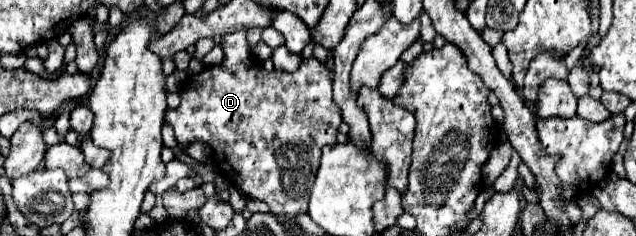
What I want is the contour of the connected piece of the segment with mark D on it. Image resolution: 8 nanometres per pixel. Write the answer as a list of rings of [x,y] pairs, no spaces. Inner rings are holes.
[[[245,31],[221,37],[219,45],[225,51],[223,61],[219,65],[205,67],[199,75],[189,77],[181,89],[179,107],[167,111],[167,121],[175,131],[175,139],[179,143],[203,139],[213,149],[213,165],[217,171],[223,173],[223,177],[227,177],[227,181],[241,189],[247,197],[265,201],[273,215],[293,219],[299,213],[307,213],[321,149],[335,143],[335,133],[341,125],[341,111],[331,93],[333,73],[315,57],[303,59],[299,69],[293,73],[267,73],[261,61],[249,55]]]

